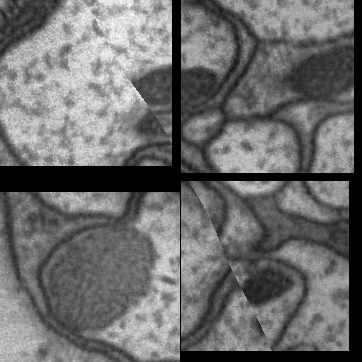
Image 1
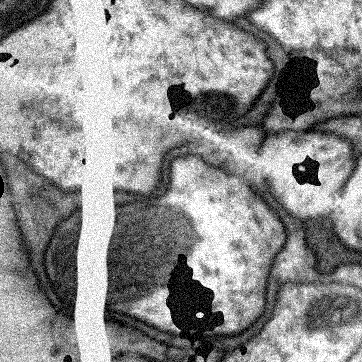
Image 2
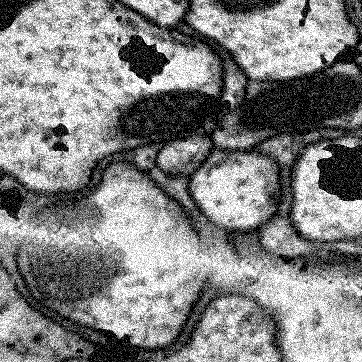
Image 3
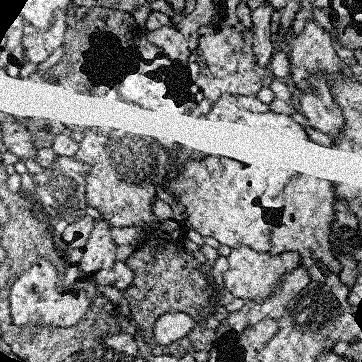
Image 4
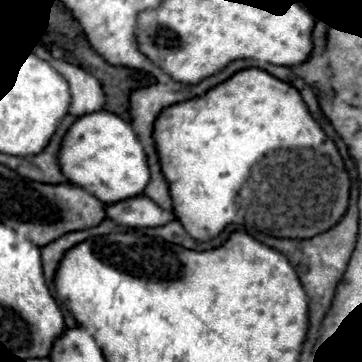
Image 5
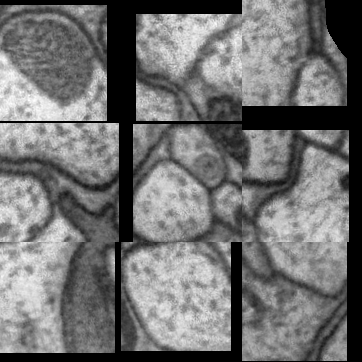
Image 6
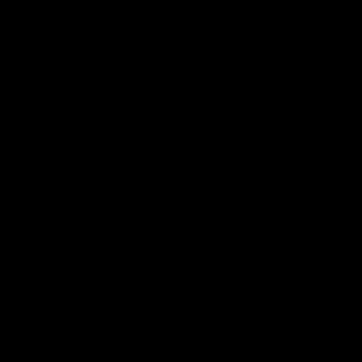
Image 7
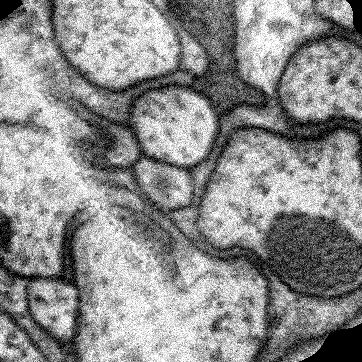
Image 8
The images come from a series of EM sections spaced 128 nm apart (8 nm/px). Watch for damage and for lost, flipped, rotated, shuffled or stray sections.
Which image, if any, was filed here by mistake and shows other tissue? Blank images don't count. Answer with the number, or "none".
4

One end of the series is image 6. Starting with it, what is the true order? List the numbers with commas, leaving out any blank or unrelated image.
6, 8, 3, 5, 1, 2

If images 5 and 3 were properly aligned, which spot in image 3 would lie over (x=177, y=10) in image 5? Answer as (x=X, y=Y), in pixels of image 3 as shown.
(x=280, y=352)

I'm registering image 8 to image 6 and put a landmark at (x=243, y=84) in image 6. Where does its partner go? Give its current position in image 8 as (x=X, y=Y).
(x=139, y=295)

